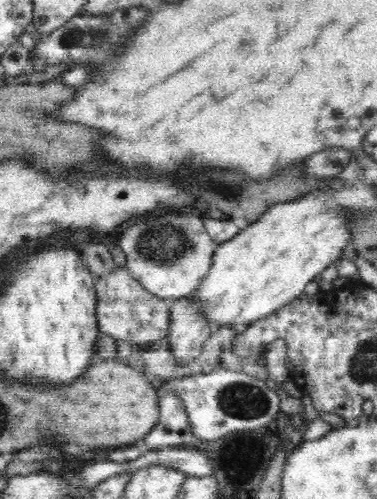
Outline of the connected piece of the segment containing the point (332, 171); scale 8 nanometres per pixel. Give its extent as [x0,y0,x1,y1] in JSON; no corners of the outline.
[303,147,355,177]

